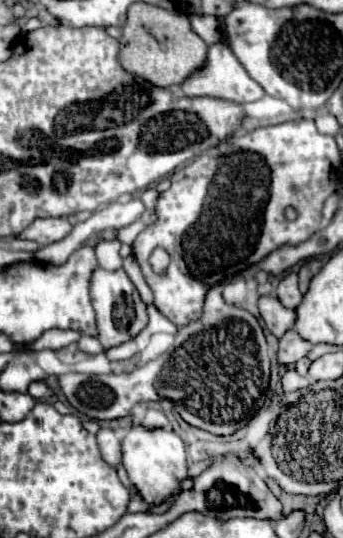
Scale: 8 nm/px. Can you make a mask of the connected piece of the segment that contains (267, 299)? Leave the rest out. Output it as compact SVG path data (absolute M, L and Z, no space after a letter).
M261 296L259 310L261 310L261 316L263 316L269 332L277 338L281 338L287 330L291 330L295 326L297 312L285 308L277 296Z

